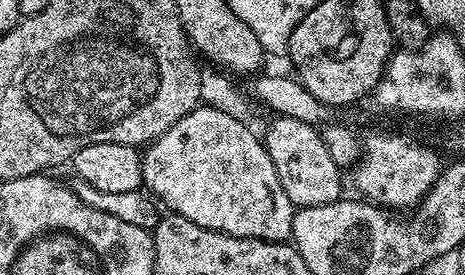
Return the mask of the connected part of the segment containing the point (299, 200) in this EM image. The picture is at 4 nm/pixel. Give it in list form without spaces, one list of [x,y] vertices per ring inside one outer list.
[[[278,115],[270,119],[265,144],[269,159],[273,159],[273,167],[277,167],[277,179],[281,179],[281,187],[285,187],[285,195],[289,195],[291,204],[304,209],[340,200],[342,193],[339,192],[343,189],[343,181],[339,178],[341,167],[333,163],[322,132],[309,123],[301,123],[301,119]]]

